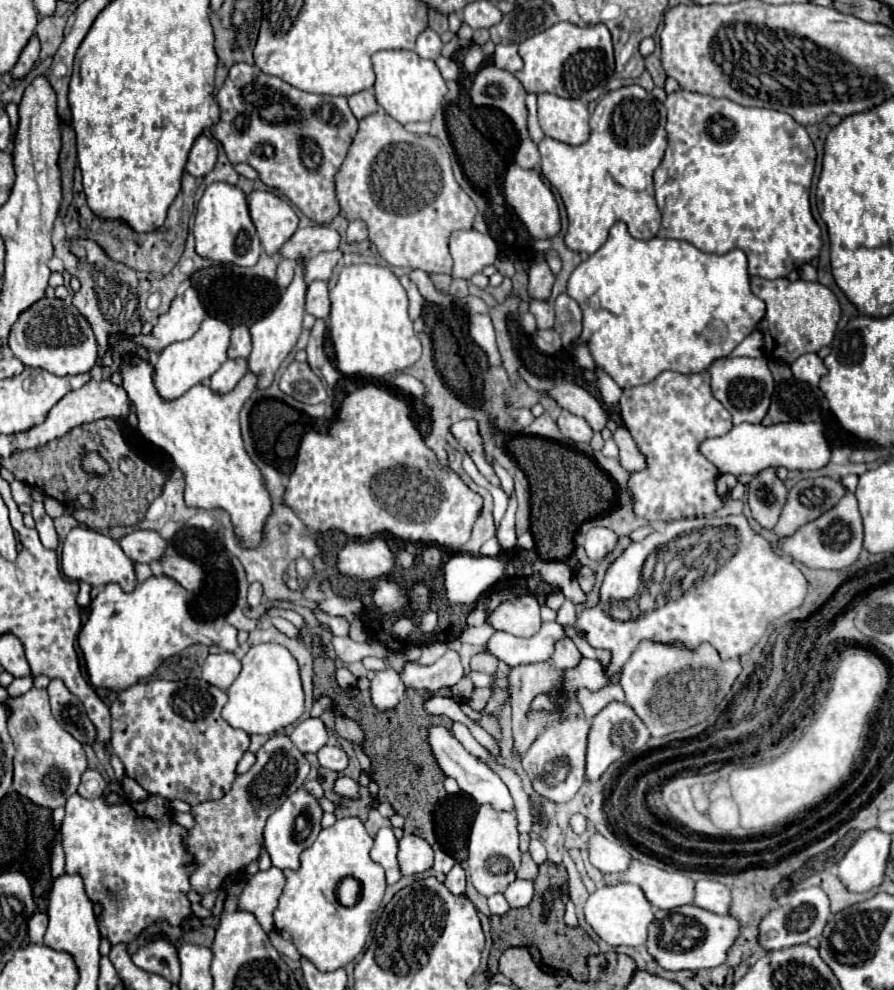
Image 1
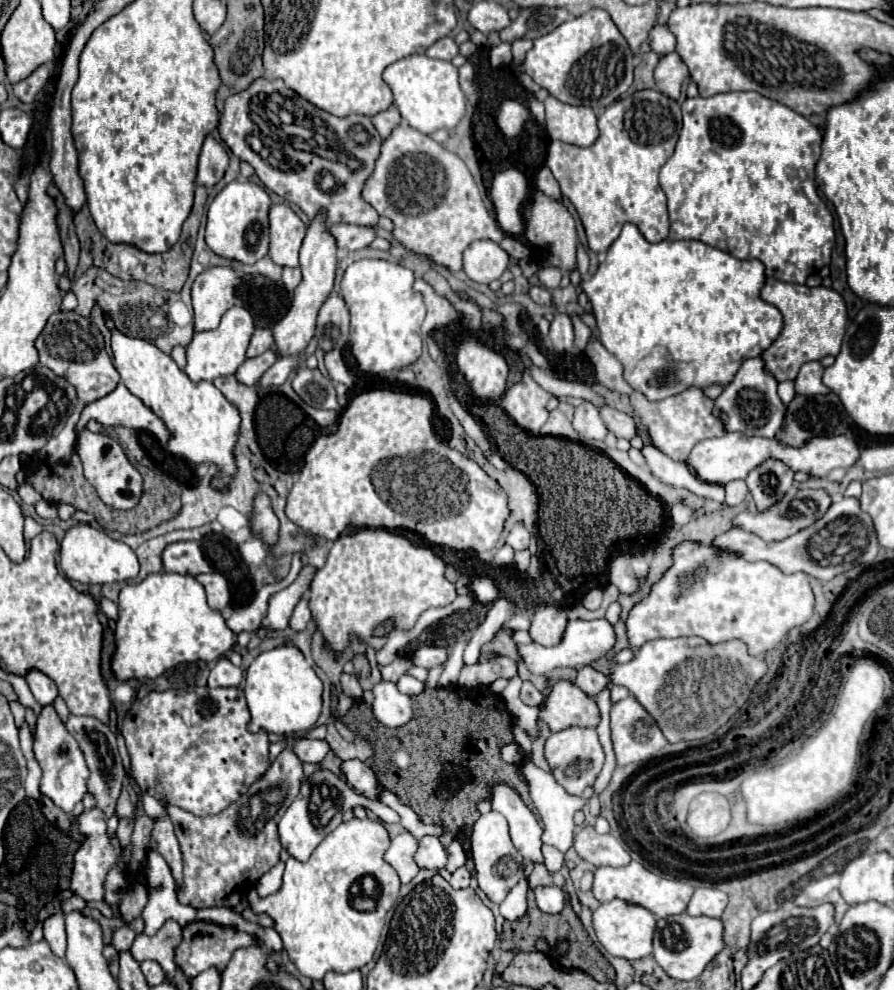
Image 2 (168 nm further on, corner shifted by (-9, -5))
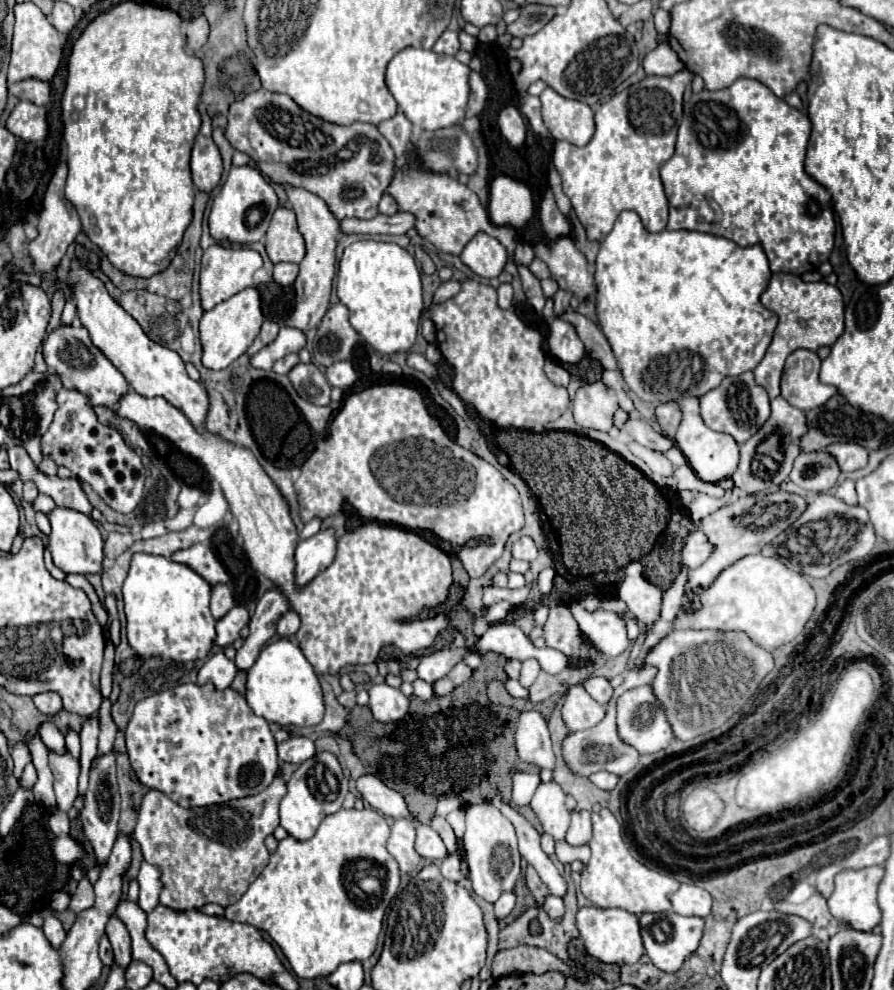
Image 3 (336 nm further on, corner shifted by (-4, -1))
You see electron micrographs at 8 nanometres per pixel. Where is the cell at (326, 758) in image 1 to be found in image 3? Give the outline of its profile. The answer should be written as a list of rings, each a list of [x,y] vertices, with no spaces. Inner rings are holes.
[[[365,773],[355,783],[357,783],[357,791],[363,797],[363,801],[367,801],[375,811],[389,815],[393,819],[409,817],[409,809],[403,797],[395,789],[389,789],[379,777]]]

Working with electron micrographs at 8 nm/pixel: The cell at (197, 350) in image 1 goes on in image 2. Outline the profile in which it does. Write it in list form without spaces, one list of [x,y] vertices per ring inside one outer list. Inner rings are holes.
[[[232,307],[222,315],[222,321],[212,331],[196,333],[192,343],[188,345],[188,365],[186,375],[198,383],[198,381],[214,381],[216,377],[234,375],[238,367],[246,361],[246,349],[250,343],[250,337],[254,333],[254,317],[246,307]]]

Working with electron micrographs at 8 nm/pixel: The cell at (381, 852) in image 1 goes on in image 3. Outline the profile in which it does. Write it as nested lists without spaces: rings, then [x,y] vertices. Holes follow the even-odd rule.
[[[397,819],[391,827],[391,837],[387,841],[387,851],[397,859],[401,873],[411,873],[421,857],[417,855],[417,851],[413,849],[415,843],[415,825],[413,821],[407,819]]]

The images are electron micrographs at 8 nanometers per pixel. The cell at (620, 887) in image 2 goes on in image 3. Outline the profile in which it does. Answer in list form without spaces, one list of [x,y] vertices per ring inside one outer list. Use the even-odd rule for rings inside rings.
[[[607,803],[601,809],[591,813],[593,819],[593,839],[591,859],[587,869],[581,875],[583,895],[597,907],[619,907],[635,915],[643,913],[665,913],[671,911],[671,897],[679,887],[675,873],[652,862],[643,862],[638,856],[633,843],[625,836],[622,818],[617,818],[608,808]]]

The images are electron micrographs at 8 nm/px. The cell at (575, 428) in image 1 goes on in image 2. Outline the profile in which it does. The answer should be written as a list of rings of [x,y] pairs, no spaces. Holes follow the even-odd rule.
[[[582,401],[574,413],[574,429],[580,433],[582,441],[604,441],[608,429],[600,417],[598,407]]]

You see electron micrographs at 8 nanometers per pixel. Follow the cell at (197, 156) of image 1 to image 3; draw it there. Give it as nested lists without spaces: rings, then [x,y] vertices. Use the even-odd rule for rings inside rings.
[[[199,107],[203,125],[201,131],[195,139],[193,153],[191,153],[191,173],[193,173],[193,183],[199,191],[211,191],[223,173],[223,161],[219,155],[219,149],[215,141],[211,139],[211,119],[205,113],[205,107]]]

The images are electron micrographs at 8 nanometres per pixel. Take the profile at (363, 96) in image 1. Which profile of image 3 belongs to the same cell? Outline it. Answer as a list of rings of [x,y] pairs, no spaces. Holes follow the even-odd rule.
[[[399,109],[393,119],[385,119],[377,125],[377,129],[381,131],[381,135],[389,141],[389,145],[393,147],[397,159],[401,159],[401,155],[407,149],[407,143],[413,135],[413,125],[409,123],[409,119],[405,117],[405,113]]]

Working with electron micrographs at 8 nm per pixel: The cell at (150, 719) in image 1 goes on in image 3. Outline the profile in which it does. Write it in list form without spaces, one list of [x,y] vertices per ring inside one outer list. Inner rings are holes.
[[[209,683],[205,687],[181,685],[173,691],[145,697],[135,705],[133,715],[125,727],[125,735],[131,767],[135,769],[143,787],[169,795],[169,799],[185,809],[207,807],[255,795],[273,781],[279,769],[275,749],[277,745],[269,731],[269,723],[253,715],[245,697],[231,687],[217,691],[215,687],[209,687]]]

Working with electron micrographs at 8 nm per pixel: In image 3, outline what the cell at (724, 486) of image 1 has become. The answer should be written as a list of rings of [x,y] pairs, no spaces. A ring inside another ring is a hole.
[[[681,465],[673,471],[673,479],[677,481],[677,487],[679,489],[693,489],[693,491],[699,491],[699,493],[707,493],[707,495],[713,495],[713,497],[723,497],[725,491],[717,485],[717,483],[705,483],[701,481],[693,469],[689,465]]]

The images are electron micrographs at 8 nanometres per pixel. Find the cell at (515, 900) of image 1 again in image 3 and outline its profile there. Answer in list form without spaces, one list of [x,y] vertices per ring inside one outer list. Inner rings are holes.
[[[547,895],[547,897],[545,897],[545,903],[543,903],[543,909],[545,909],[545,911],[549,913],[549,917],[553,917],[553,919],[563,917],[563,913],[565,913],[563,899],[557,899],[557,895]]]

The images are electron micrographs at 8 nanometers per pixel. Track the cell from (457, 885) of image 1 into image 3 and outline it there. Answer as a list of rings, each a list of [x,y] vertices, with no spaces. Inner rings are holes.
[[[447,855],[441,863],[441,873],[445,879],[449,881],[461,881],[463,875],[459,871],[459,863],[461,863],[461,857],[459,855]]]

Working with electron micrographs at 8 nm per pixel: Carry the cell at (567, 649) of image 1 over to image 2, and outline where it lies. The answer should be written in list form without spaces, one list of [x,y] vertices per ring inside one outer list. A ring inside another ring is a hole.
[[[586,665],[586,667],[578,669],[576,685],[578,685],[584,693],[588,693],[588,695],[596,697],[602,689],[606,689],[606,687],[608,687],[608,677],[606,677],[606,675],[602,675],[602,673],[598,673],[598,671],[594,671],[592,667],[588,667],[588,665]]]

